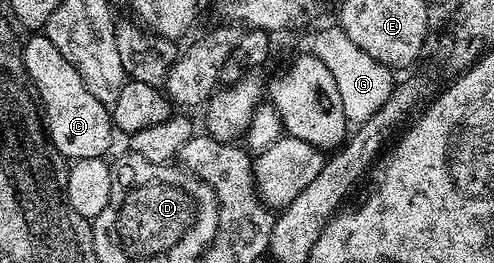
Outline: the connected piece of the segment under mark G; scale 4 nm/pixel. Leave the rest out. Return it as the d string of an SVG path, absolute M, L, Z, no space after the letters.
M340 26L325 27L313 35L311 53L335 77L335 86L339 89L339 101L343 101L343 113L350 124L360 125L380 109L387 97L391 97L395 86L394 72L375 61L363 49L359 49L343 33Z

